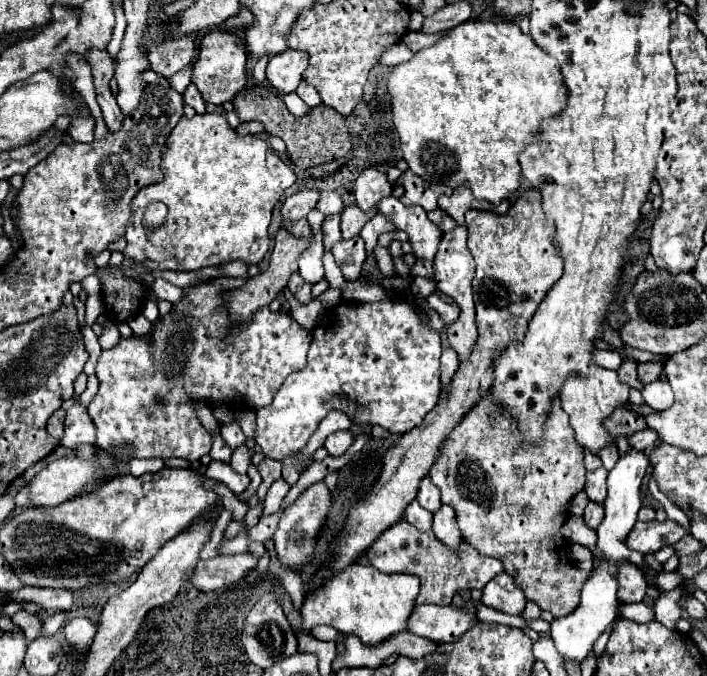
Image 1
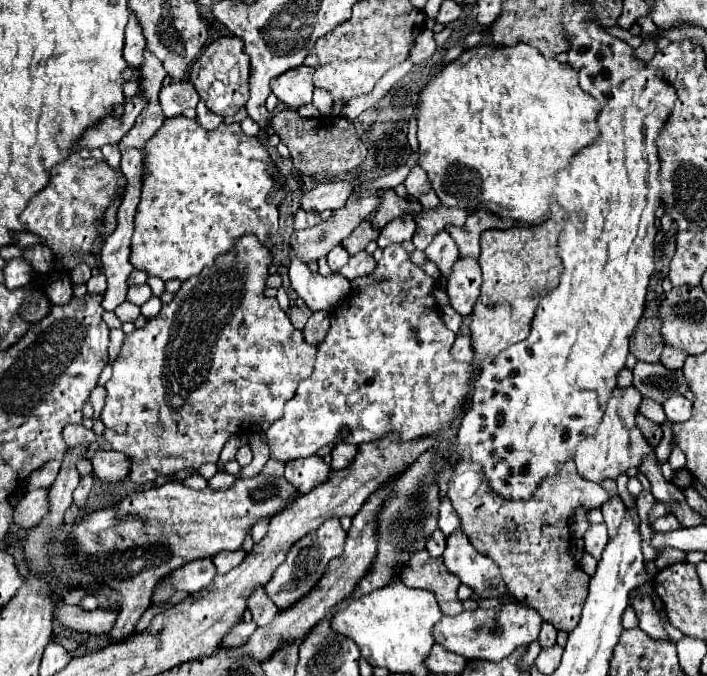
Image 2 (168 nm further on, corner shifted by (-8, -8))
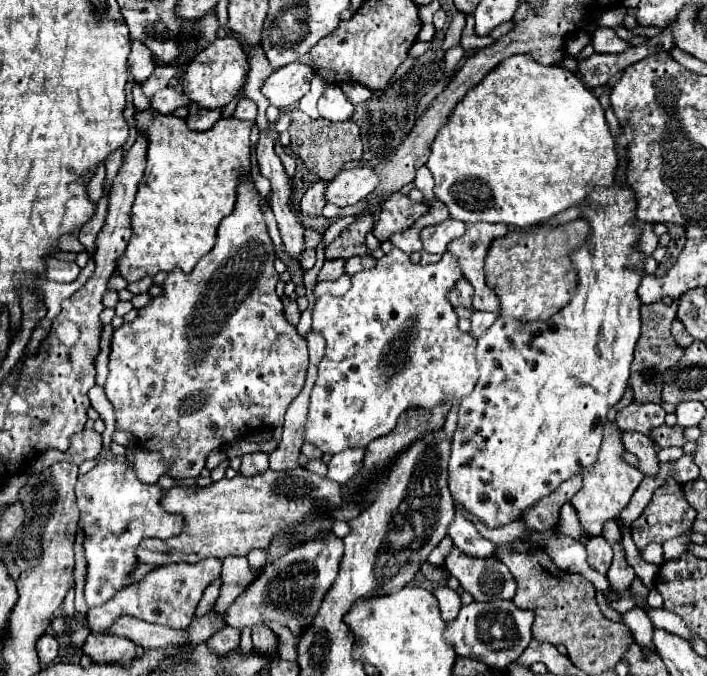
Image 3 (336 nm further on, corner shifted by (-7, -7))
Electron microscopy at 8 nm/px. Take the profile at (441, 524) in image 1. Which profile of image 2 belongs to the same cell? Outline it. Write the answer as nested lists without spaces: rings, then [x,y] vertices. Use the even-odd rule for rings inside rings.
[[[458,530],[448,536],[442,560],[446,568],[458,576],[462,584],[470,586],[480,598],[504,598],[508,594],[494,560],[480,554],[464,532]]]

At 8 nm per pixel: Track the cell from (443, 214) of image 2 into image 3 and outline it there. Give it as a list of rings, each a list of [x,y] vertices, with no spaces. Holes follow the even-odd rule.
[[[447,219],[439,225],[429,225],[421,229],[421,243],[427,253],[443,255],[447,251],[447,243],[461,237],[465,233],[465,223]]]

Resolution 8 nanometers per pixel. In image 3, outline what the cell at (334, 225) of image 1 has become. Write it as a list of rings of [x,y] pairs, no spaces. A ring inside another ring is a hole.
[[[327,259],[319,271],[319,277],[321,281],[331,281],[331,279],[337,279],[339,275],[343,275],[343,265],[345,265],[345,259]]]

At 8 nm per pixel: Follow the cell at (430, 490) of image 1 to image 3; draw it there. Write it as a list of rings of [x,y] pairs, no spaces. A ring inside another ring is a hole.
[[[455,517],[449,523],[449,537],[453,539],[455,547],[459,547],[463,553],[473,555],[473,557],[493,557],[495,555],[495,545],[487,539],[483,539],[475,525],[463,517]]]

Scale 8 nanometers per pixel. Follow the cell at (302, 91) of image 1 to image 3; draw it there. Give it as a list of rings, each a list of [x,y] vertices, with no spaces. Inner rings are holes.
[[[329,85],[317,103],[319,115],[329,121],[345,121],[353,115],[353,103],[343,95],[339,85]]]

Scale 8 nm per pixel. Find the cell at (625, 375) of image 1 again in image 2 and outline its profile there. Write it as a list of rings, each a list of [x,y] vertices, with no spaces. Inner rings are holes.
[[[638,362],[632,386],[650,400],[664,404],[670,396],[684,396],[688,392],[686,378],[682,370],[668,370],[664,364]]]

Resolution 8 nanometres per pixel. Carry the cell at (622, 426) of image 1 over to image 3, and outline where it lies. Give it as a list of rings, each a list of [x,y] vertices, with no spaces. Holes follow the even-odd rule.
[[[679,425],[675,427],[655,427],[651,431],[651,439],[655,441],[657,447],[683,447],[685,445],[685,437],[683,437],[683,429]]]

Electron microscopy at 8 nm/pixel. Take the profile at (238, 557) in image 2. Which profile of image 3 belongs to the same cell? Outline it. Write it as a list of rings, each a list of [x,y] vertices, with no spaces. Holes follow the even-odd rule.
[[[217,579],[217,581],[214,581],[211,585],[206,588],[203,597],[201,598],[197,606],[195,615],[204,615],[213,607],[214,603],[216,602],[219,596],[220,586],[221,579]]]

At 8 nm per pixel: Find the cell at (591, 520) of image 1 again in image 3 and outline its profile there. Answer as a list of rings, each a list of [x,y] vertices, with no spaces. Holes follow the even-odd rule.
[[[593,537],[585,543],[587,547],[587,563],[599,571],[601,575],[607,575],[609,571],[609,563],[613,559],[613,551],[611,551],[611,545],[603,539],[603,537]]]

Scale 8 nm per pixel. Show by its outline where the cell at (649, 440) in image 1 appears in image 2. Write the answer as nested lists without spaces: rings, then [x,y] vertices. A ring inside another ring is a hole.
[[[632,386],[626,388],[626,390],[616,388],[612,392],[606,414],[604,414],[604,418],[598,426],[598,436],[586,438],[578,444],[578,454],[576,454],[574,462],[576,462],[576,468],[578,468],[580,476],[584,476],[590,482],[602,484],[608,478],[616,480],[628,468],[638,468],[640,466],[642,456],[652,450],[652,446],[646,442],[646,438],[642,436],[642,432],[638,430],[638,426],[634,422],[640,400],[642,400],[642,396]]]

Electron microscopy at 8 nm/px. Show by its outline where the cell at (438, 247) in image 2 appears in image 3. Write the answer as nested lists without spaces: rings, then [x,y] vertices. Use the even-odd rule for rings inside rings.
[[[463,277],[457,281],[457,285],[449,291],[447,299],[451,305],[463,305],[463,307],[471,307],[471,295],[473,295],[473,287],[469,287],[469,281]]]

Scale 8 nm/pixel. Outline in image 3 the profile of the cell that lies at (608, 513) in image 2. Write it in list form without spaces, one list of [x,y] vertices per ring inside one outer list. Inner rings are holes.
[[[613,543],[611,547],[613,547],[613,563],[611,563],[611,569],[607,573],[607,579],[615,591],[623,591],[635,579],[635,571],[627,563],[623,543]]]

